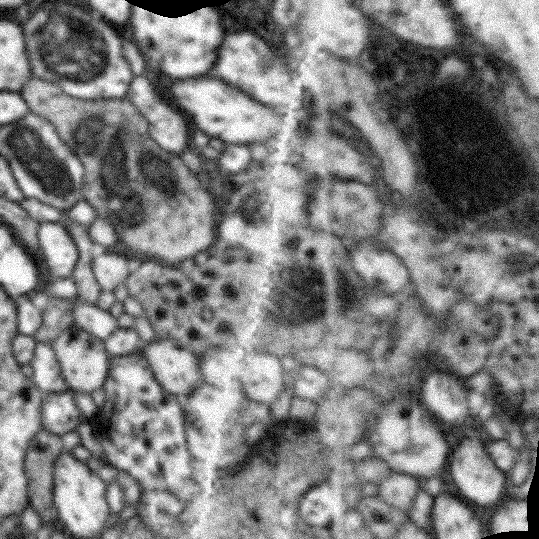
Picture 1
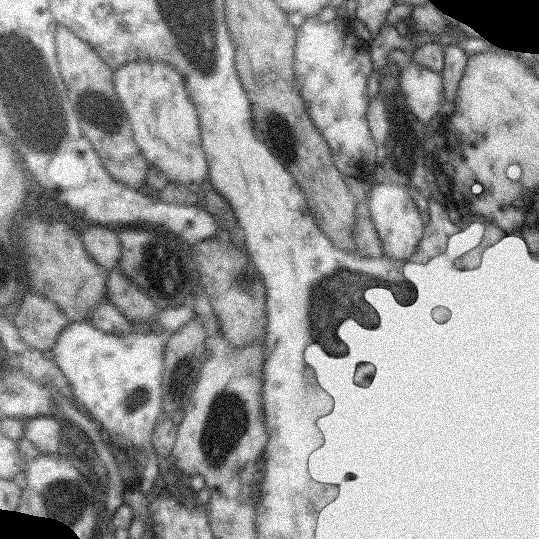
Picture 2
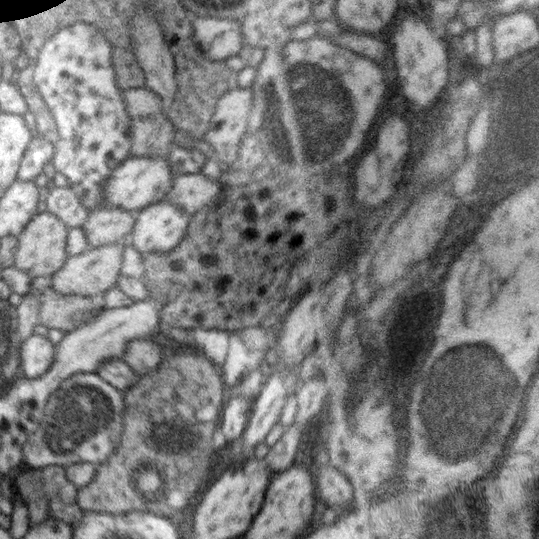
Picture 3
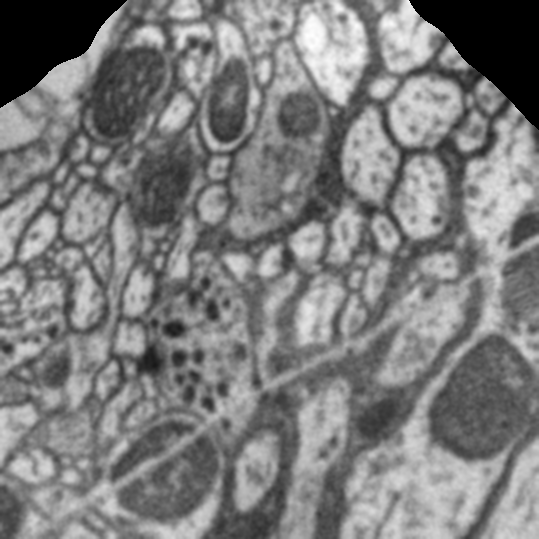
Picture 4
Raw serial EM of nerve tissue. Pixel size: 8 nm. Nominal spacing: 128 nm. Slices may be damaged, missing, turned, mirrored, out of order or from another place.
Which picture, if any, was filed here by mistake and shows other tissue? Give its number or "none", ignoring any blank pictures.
2

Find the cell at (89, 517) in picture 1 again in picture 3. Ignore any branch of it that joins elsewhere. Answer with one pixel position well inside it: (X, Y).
(5, 137)

